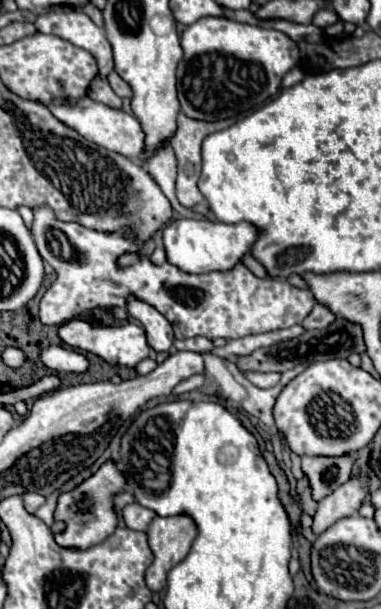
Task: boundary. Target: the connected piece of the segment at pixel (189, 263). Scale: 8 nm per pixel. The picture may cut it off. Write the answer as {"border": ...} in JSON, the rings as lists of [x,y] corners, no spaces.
{"border":[[[178,218],[172,220],[164,230],[164,248],[170,264],[176,264],[184,272],[190,274],[206,274],[206,272],[228,272],[236,264],[242,262],[244,256],[252,252],[252,240],[256,240],[256,228],[248,222],[240,224],[224,224],[212,220],[194,220],[194,218]]]}

